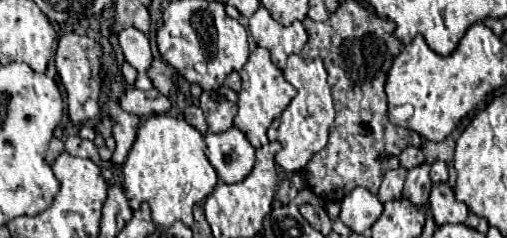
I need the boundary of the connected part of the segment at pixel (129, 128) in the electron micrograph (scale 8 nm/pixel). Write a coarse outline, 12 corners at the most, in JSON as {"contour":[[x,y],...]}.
{"contour":[[109,101],[113,137],[117,141],[111,161],[127,159],[135,141],[139,117]]}

